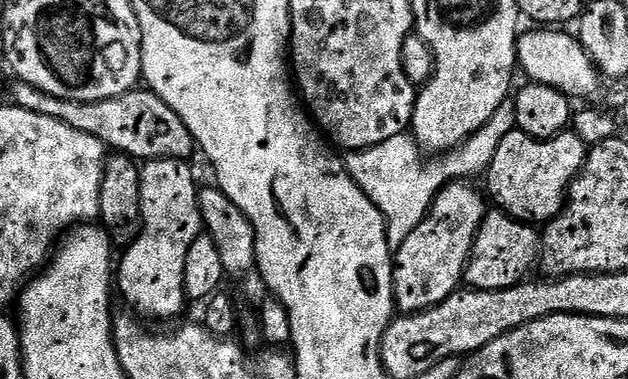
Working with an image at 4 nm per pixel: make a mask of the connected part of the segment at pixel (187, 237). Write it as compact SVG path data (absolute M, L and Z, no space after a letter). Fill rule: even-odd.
M149 159L140 169L140 208L144 226L140 235L123 252L124 260L118 263L118 291L133 307L137 316L148 319L172 319L184 311L186 296L184 293L184 270L186 269L186 253L190 253L190 245L202 233L204 222L198 209L198 182L192 176L189 164L174 159Z

